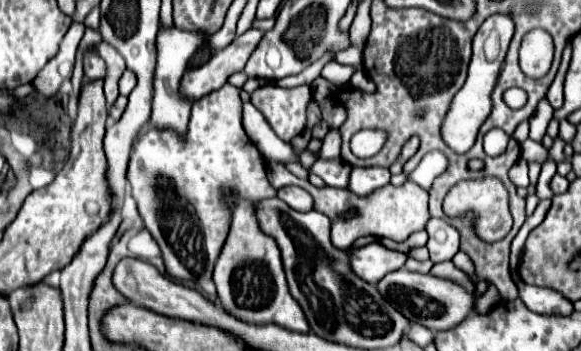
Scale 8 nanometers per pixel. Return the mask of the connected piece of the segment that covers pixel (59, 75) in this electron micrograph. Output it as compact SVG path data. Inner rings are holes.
M77 21L71 23L65 39L61 41L59 53L39 71L39 75L33 81L37 93L41 93L45 97L51 97L59 91L61 83L71 77L73 63L75 63L75 53L77 53L77 47L79 47L79 41L81 41L83 33L85 33L83 23L77 23Z

